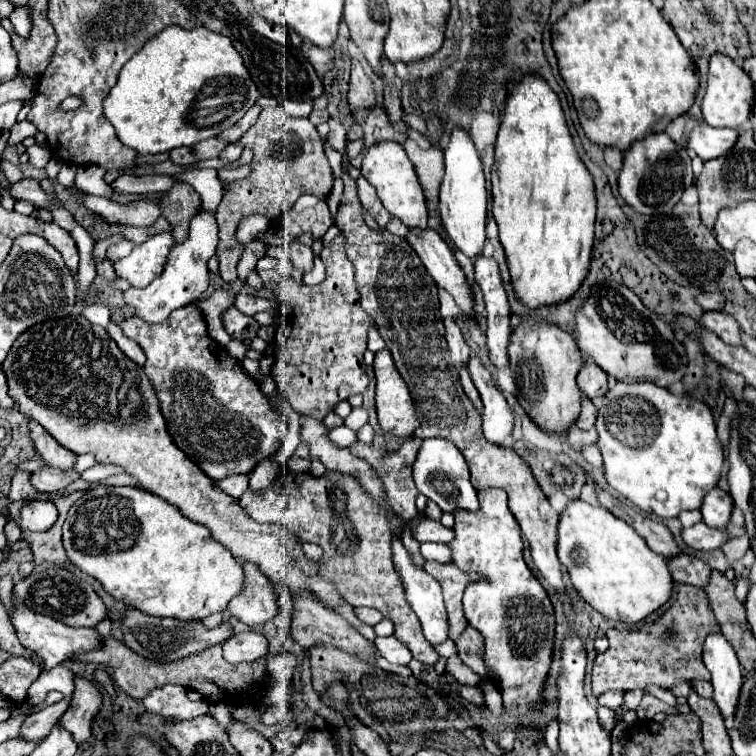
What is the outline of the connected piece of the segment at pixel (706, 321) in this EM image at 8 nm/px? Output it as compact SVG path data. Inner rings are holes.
M705 311L701 317L699 317L699 323L703 327L707 327L709 331L717 333L727 345L741 345L741 329L739 329L739 323L727 315L727 313L721 313L721 311Z

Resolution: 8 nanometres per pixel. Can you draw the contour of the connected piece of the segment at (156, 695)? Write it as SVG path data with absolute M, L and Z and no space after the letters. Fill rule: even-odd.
M165 685L151 691L143 705L149 713L161 717L177 717L181 721L209 713L209 705L205 701L189 701L185 697L185 689L177 685Z

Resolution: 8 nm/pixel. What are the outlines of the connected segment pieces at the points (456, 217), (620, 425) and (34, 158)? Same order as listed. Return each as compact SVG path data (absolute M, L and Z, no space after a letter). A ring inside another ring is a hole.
M455 127L445 143L445 177L439 189L439 213L451 243L467 257L475 259L485 243L485 217L487 217L487 189L483 175L481 155L463 127Z
M617 381L601 399L595 427L599 433L597 447L603 455L605 479L611 489L619 491L639 509L655 513L657 517L677 517L679 511L683 509L699 509L703 501L699 509L703 515L703 523L717 529L723 529L729 523L729 515L733 511L733 499L729 493L715 487L723 469L723 447L715 433L715 421L711 409L705 403L693 397L683 397L681 405L681 399L665 387L651 383Z
M37 144L27 148L26 152L29 155L29 162L38 168L45 168L51 159L51 151L42 149Z

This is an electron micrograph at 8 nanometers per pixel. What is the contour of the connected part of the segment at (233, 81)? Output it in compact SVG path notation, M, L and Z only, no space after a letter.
M171 25L123 65L103 109L121 143L139 155L155 155L219 135L237 123L257 97L241 55L225 35L201 25L193 29Z

